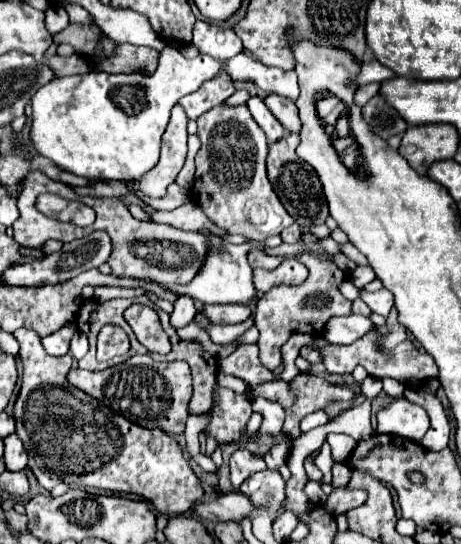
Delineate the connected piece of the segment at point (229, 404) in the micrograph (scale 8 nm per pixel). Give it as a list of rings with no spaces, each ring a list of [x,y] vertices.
[[[220,387],[216,403],[210,409],[210,423],[206,431],[216,437],[220,445],[250,441],[254,435],[246,435],[244,427],[252,415],[252,405],[246,395],[234,395],[230,389]]]

